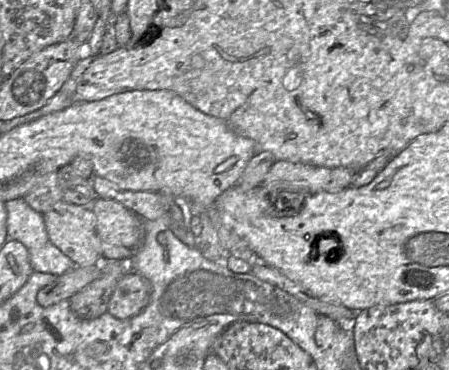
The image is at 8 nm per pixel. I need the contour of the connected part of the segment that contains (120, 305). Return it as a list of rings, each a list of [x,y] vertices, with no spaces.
[[[129,270],[118,282],[107,312],[125,320],[138,315],[149,303],[152,293],[150,281],[141,274]]]

